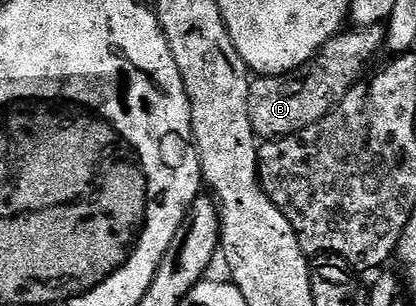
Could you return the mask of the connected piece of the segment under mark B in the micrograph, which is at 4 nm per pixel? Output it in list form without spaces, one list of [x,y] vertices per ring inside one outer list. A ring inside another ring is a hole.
[[[383,25],[370,28],[349,27],[327,40],[302,66],[293,72],[283,72],[280,76],[257,75],[252,89],[250,107],[252,109],[252,129],[257,137],[265,141],[279,140],[282,136],[292,136],[295,132],[314,126],[346,94],[361,83],[368,63],[375,58],[387,41],[387,31]]]

